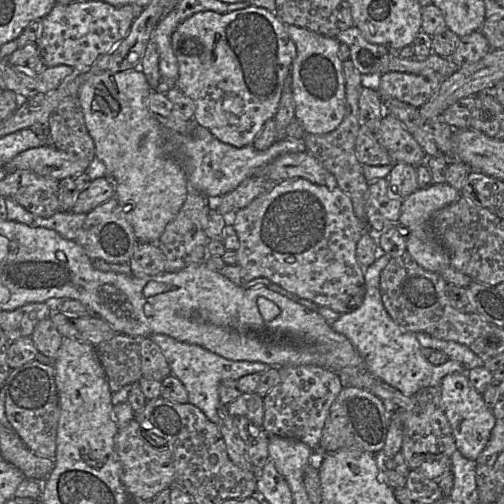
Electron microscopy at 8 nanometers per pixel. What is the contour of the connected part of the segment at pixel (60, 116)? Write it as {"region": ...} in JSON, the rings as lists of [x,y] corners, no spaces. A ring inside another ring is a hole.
{"region":[[[78,96],[66,97],[49,117],[50,138],[53,146],[92,163],[95,144],[86,126]]]}

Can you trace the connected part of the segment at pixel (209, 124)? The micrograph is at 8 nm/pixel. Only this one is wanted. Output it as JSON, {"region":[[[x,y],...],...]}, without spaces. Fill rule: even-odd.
{"region":[[[249,5],[219,14],[198,12],[183,21],[172,34],[172,47],[179,65],[178,88],[195,104],[195,124],[207,128],[218,140],[234,147],[252,145],[265,122],[274,118],[286,79],[291,76],[296,46],[275,13]]]}

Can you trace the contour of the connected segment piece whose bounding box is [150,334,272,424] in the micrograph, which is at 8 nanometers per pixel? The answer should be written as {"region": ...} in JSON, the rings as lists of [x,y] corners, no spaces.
{"region":[[[154,334],[150,338],[161,348],[171,375],[178,378],[188,393],[188,403],[198,407],[213,423],[218,423],[219,385],[224,379],[238,380],[252,373],[263,373],[270,365],[262,362],[233,361],[219,356],[201,346],[180,342],[165,334]]]}

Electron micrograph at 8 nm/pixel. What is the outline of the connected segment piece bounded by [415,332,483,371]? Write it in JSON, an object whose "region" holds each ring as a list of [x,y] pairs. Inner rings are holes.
{"region":[[[417,332],[415,336],[421,347],[445,353],[448,359],[460,362],[465,371],[483,365],[483,361],[470,348],[463,344],[436,339],[423,332]]]}

